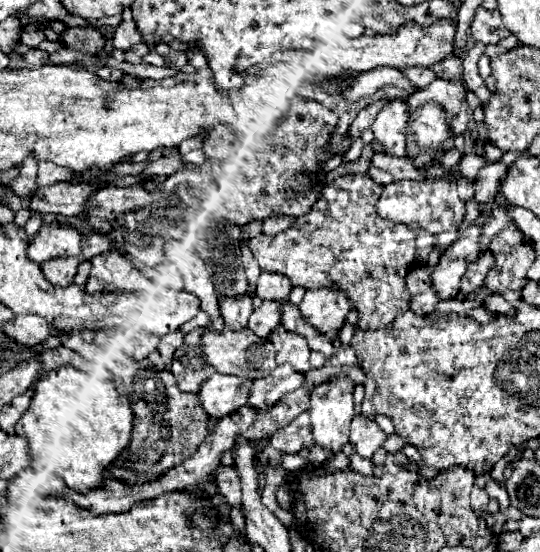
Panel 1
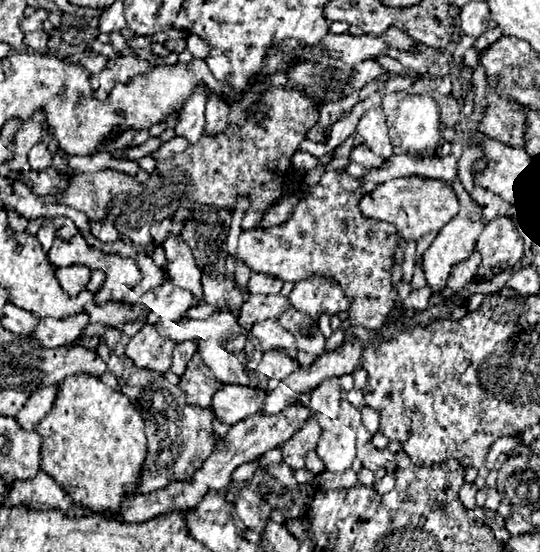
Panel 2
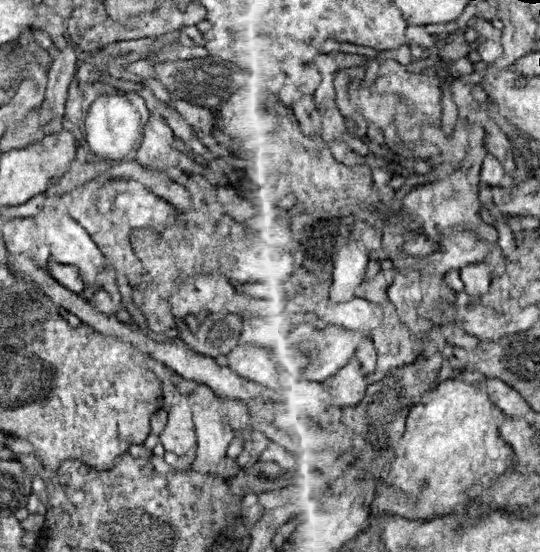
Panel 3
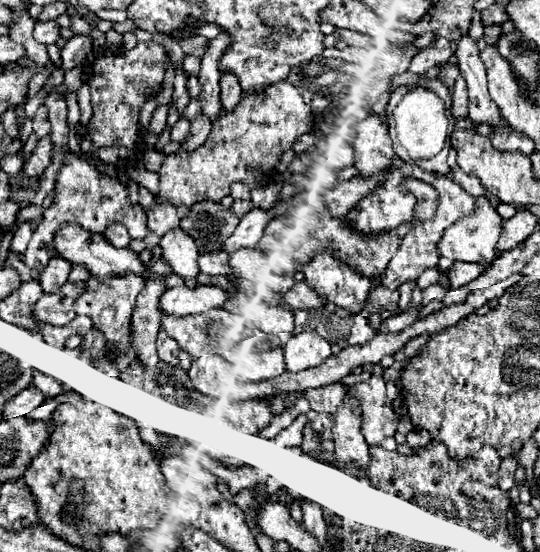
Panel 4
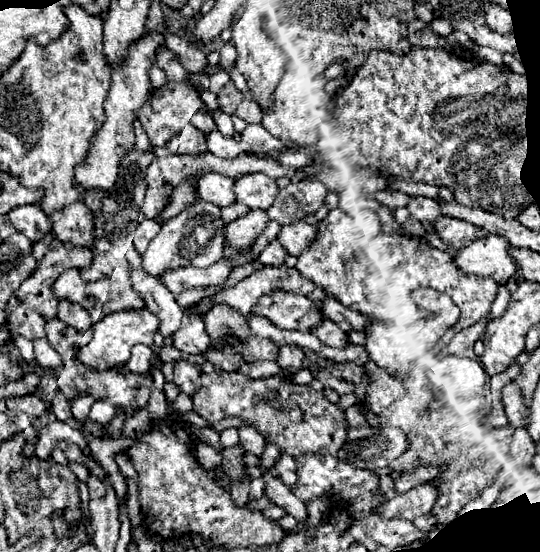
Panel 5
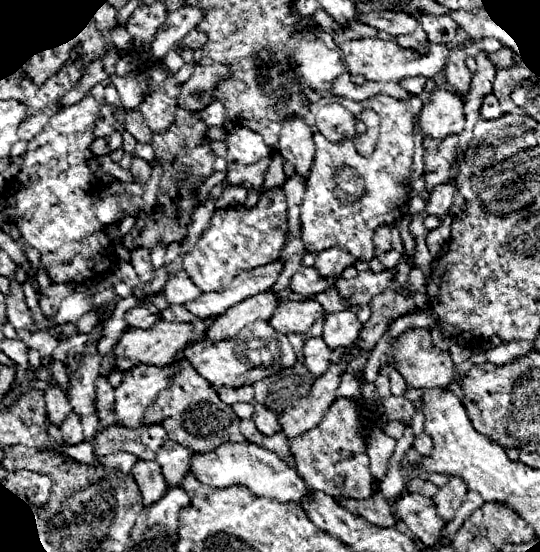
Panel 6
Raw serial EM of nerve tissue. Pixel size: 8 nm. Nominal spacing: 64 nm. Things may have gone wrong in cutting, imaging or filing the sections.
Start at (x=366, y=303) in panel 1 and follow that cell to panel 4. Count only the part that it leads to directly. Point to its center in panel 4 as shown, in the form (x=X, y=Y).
(x=369, y=256)

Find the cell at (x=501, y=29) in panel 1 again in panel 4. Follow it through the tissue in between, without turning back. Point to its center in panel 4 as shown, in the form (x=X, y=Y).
(x=495, y=16)

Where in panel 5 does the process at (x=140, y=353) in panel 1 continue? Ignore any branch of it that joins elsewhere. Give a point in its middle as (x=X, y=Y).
(x=158, y=297)

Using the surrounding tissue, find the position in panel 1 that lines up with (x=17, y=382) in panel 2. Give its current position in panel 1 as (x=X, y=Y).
(x=3, y=378)

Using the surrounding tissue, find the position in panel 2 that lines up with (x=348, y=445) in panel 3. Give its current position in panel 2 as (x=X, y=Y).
(x=202, y=448)

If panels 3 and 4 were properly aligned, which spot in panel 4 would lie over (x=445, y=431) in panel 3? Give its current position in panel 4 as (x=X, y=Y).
(x=97, y=440)

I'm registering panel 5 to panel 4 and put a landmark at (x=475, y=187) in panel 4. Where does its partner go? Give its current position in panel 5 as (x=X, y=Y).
(x=494, y=310)

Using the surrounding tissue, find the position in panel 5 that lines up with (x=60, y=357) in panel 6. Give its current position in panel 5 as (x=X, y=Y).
(x=66, y=396)

